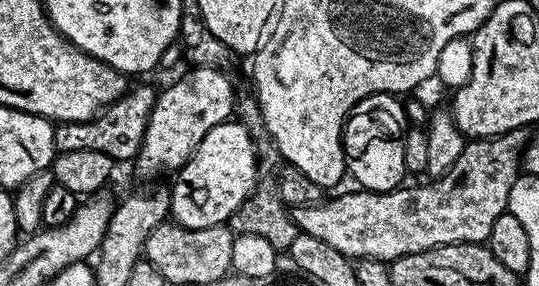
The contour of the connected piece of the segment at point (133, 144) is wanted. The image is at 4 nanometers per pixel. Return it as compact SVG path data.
M146 85L131 88L119 101L114 101L99 112L91 121L63 121L54 126L54 152L64 151L104 151L115 163L129 162L137 157L148 119L152 115L155 90Z

